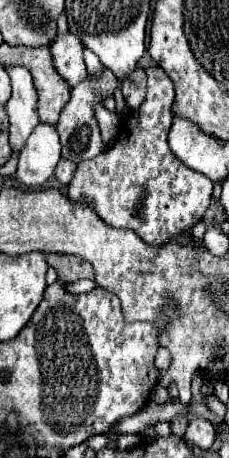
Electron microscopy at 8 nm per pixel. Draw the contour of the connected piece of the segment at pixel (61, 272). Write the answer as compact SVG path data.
M46 255L48 265L52 265L58 273L60 283L72 283L78 279L92 279L92 265L76 255Z

